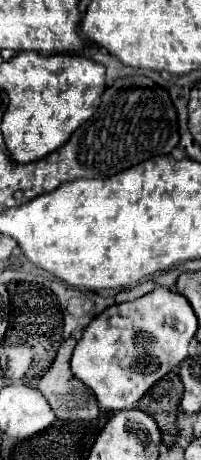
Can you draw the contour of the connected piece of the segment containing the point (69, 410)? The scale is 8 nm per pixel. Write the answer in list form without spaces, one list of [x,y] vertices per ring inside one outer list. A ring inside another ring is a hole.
[[[68,338],[60,342],[56,360],[38,382],[38,390],[54,402],[62,420],[96,420],[100,406],[92,390],[82,384],[70,370],[70,356],[76,340]]]

